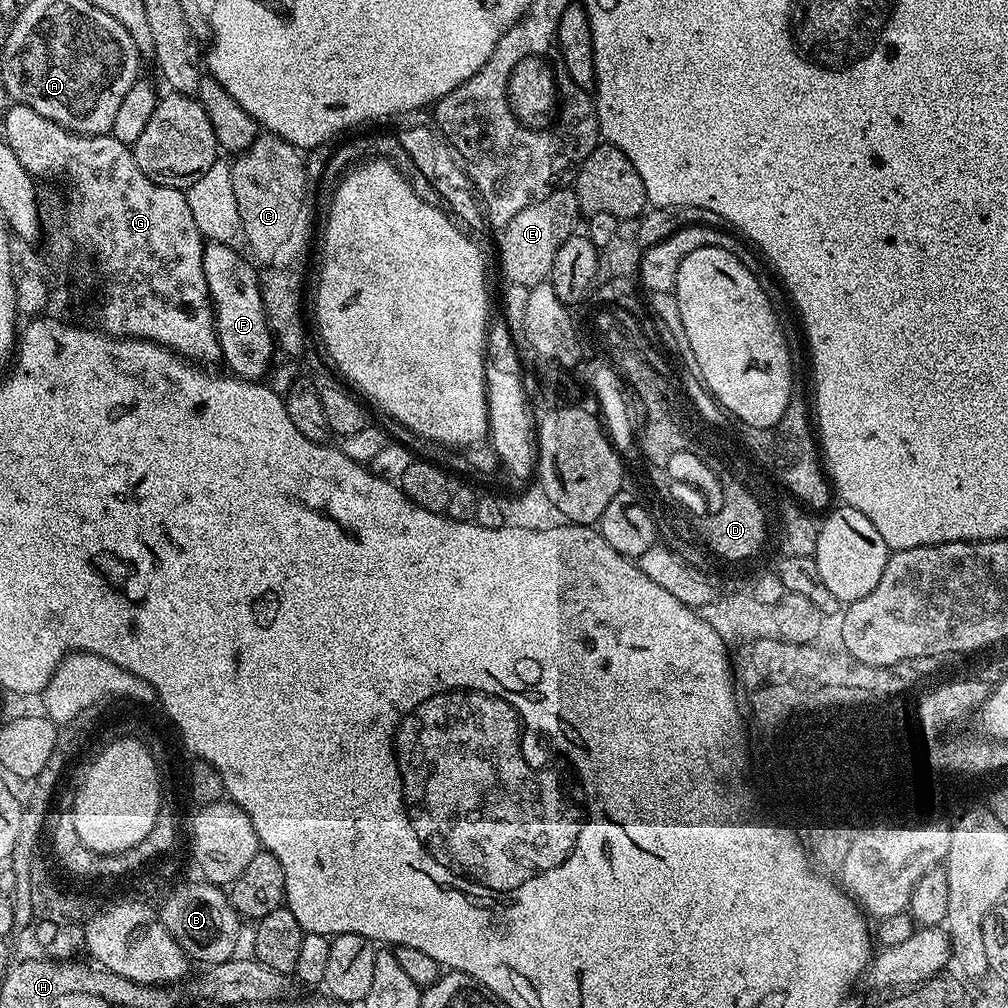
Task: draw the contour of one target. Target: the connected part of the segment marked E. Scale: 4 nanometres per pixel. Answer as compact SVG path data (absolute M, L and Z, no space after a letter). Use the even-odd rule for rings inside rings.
M561 186L546 198L526 206L504 228L499 229L500 236L500 272L508 284L526 286L528 289L536 284L545 283L551 277L554 258L566 242L577 231L576 223L582 220L580 203L571 187Z

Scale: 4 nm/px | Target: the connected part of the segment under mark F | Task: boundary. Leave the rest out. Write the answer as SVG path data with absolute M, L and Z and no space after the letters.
M205 243L206 286L214 305L216 336L220 339L223 363L228 363L227 371L241 380L259 381L269 375L274 364L274 333L270 327L268 311L264 309L257 269L252 269L253 261L247 255L244 257L240 254L228 245Z

